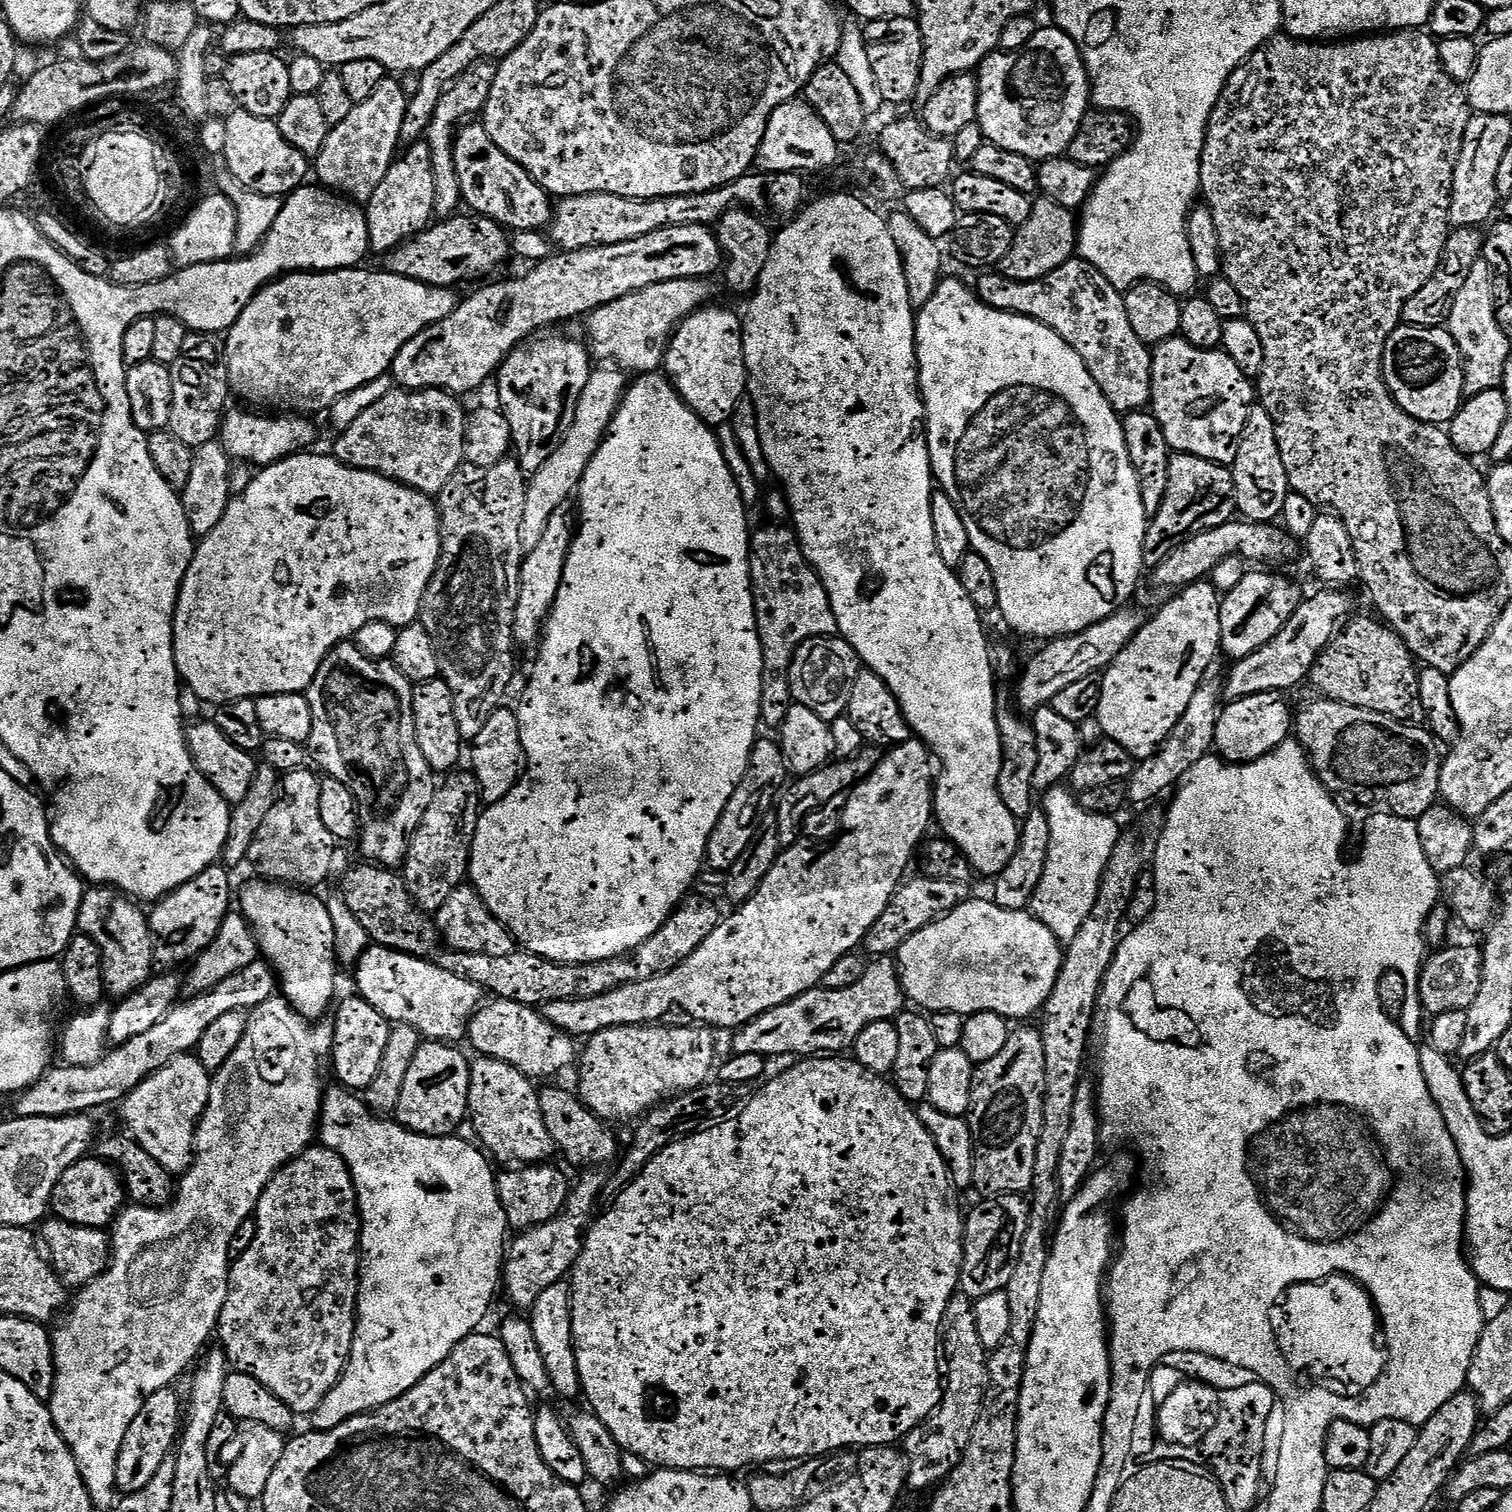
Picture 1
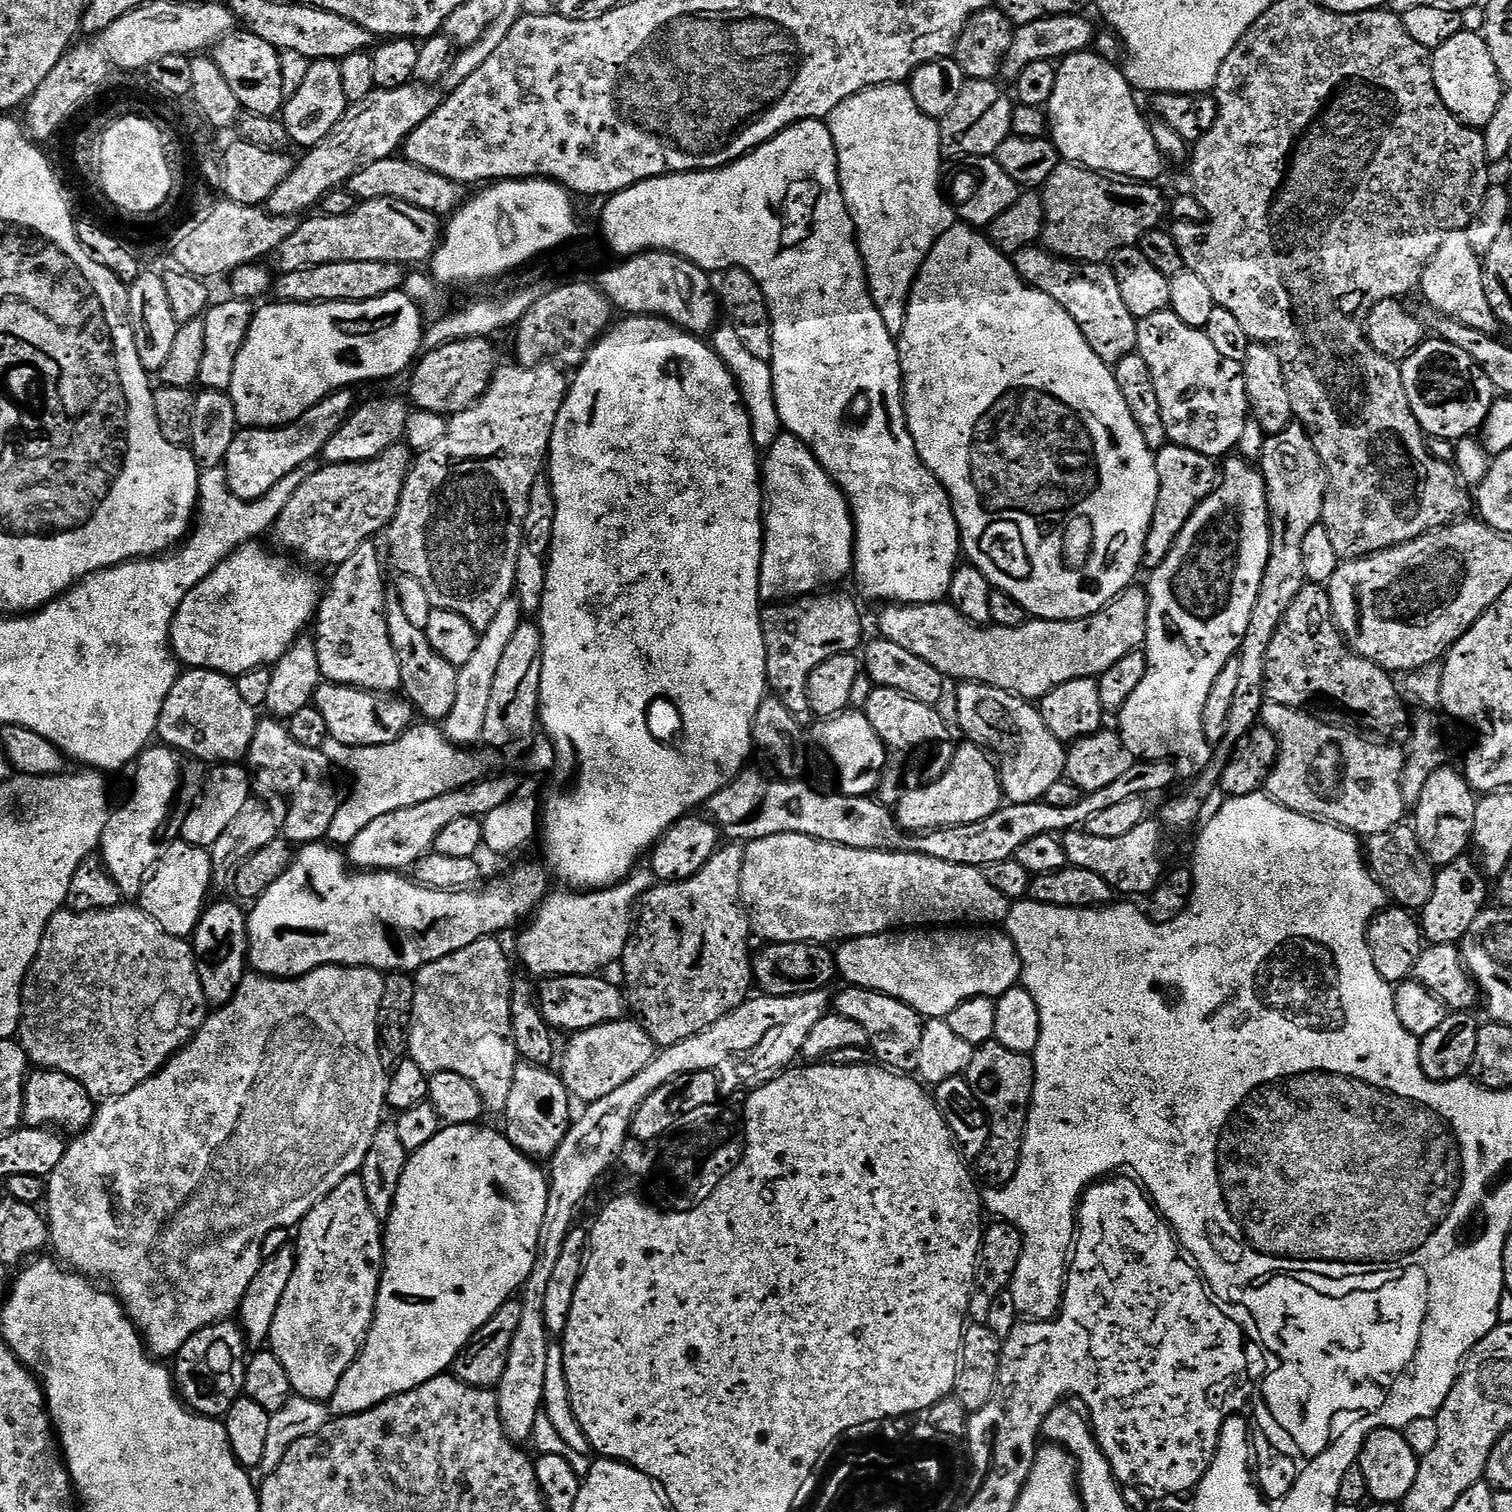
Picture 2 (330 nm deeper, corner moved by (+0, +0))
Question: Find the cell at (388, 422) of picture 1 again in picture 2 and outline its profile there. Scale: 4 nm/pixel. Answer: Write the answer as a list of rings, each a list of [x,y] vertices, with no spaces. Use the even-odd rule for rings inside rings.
[[[401,442],[390,446],[378,458],[349,464],[325,463],[317,472],[308,472],[294,498],[276,520],[274,533],[283,551],[297,552],[312,564],[339,566],[351,558],[360,544],[369,543],[392,523],[402,498],[404,483],[414,463],[413,449]]]

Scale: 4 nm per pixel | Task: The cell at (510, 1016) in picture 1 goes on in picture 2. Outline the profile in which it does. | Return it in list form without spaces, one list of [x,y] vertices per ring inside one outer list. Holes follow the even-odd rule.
[[[631,1019],[611,1020],[608,1024],[577,1032],[569,1039],[572,1041],[564,1052],[562,1075],[569,1093],[577,1101],[591,1102],[606,1098],[606,1094],[611,1094],[613,1090],[618,1090],[618,1086],[630,1082],[634,1074],[646,1070],[646,1066],[650,1066],[656,1057],[657,1044],[652,1041],[643,1024]]]

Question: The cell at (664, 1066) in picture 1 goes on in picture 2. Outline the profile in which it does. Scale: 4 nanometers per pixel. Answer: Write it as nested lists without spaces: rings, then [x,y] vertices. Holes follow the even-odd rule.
[[[728,842],[693,877],[657,883],[642,897],[632,938],[622,957],[623,983],[631,1011],[633,1008],[637,1012],[639,1023],[657,1046],[677,1044],[706,1030],[749,999],[748,987],[753,987],[754,977],[750,952],[748,956],[750,921],[740,898],[743,865],[744,848],[739,843]]]

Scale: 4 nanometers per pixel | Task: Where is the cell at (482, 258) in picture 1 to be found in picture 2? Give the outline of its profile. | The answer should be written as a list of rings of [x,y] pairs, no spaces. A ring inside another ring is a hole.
[[[330,262],[326,266],[314,266],[306,270],[294,270],[277,275],[274,280],[274,296],[286,304],[329,304],[330,302],[366,302],[370,298],[382,298],[403,289],[406,268],[390,262]]]

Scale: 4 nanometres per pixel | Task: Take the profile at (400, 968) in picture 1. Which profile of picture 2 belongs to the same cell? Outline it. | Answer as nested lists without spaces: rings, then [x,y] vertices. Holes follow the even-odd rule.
[[[603,975],[550,976],[538,984],[540,1009],[546,1023],[553,1030],[575,1034],[594,1026],[608,1024],[611,1020],[623,1020],[626,1016],[626,992],[619,983],[603,980]],[[620,987],[620,988],[619,988]],[[625,1008],[625,1012],[624,1012]]]

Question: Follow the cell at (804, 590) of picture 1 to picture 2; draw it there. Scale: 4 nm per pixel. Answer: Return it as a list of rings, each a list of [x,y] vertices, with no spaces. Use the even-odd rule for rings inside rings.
[[[816,592],[804,597],[789,599],[787,602],[772,602],[760,614],[763,644],[766,646],[769,689],[796,716],[803,728],[809,727],[814,720],[809,710],[809,699],[806,698],[806,686],[810,674],[828,658],[832,658],[839,653],[855,653],[865,639],[862,616],[855,600],[846,594],[826,593]]]

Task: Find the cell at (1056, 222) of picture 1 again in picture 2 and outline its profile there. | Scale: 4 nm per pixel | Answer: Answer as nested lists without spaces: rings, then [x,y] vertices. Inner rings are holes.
[[[1062,162],[1042,185],[1044,198],[1044,234],[1042,244],[1047,251],[1062,260],[1074,260],[1085,264],[1102,264],[1111,261],[1120,248],[1135,248],[1150,230],[1161,227],[1163,216],[1170,212],[1170,204],[1152,182],[1125,180],[1091,172],[1079,164]]]

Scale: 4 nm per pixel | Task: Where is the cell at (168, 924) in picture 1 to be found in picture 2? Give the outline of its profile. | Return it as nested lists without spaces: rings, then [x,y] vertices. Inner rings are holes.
[[[172,842],[163,849],[159,864],[155,871],[144,884],[144,889],[138,897],[139,907],[143,908],[145,914],[154,918],[162,930],[171,936],[191,937],[195,933],[198,922],[202,918],[206,905],[209,903],[208,891],[212,888],[212,856],[207,847],[189,844],[187,842]]]

